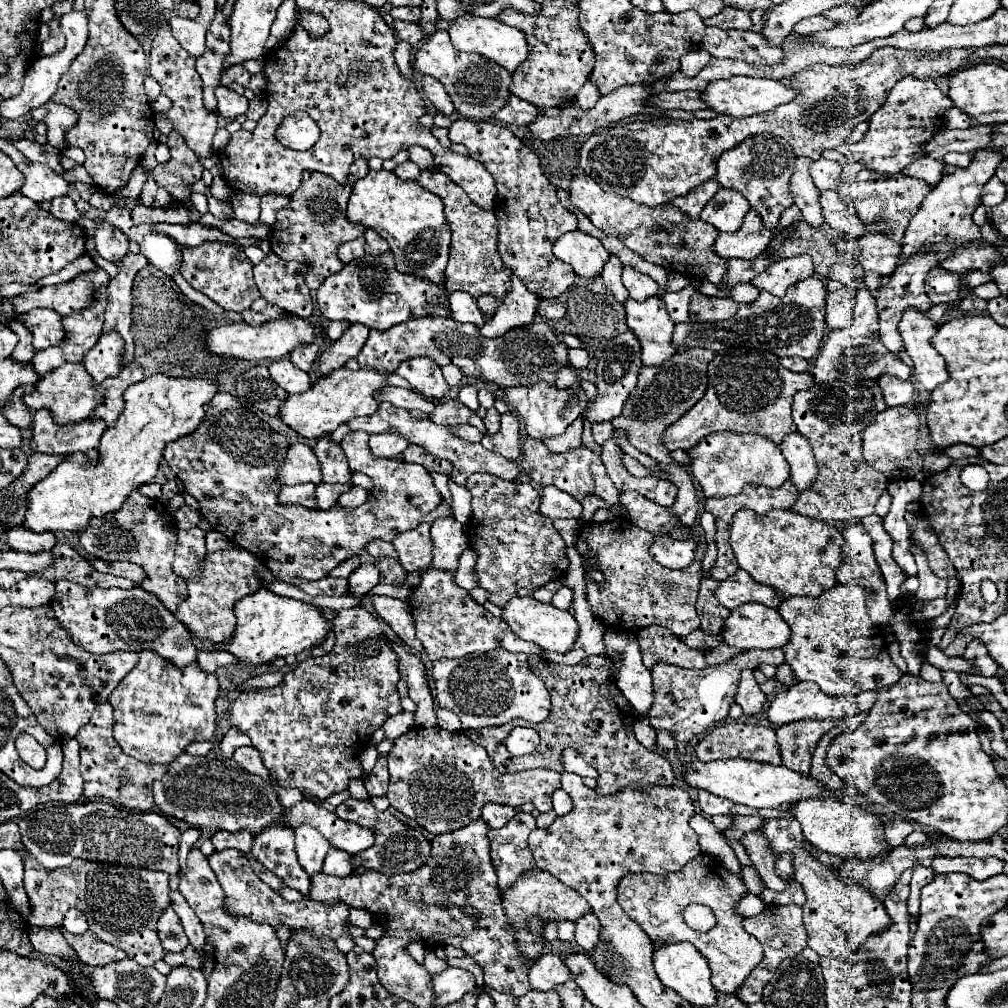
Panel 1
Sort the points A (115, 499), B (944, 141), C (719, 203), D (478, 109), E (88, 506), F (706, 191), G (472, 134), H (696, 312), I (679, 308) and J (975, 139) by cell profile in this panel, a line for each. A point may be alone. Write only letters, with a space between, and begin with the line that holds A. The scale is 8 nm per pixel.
A E
B J
C
D
F
G
H
I

